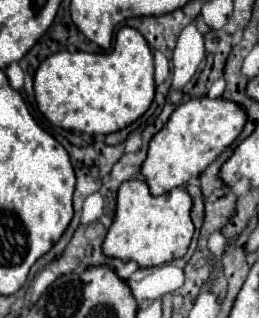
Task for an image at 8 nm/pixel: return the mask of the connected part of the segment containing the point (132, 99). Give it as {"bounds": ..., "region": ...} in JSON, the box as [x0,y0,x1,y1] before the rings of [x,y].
{"bounds":[33,26,155,134],"region":[[[129,26],[119,28],[115,36],[115,44],[107,52],[55,52],[47,56],[33,78],[35,84],[35,100],[41,114],[51,120],[53,124],[65,130],[79,130],[85,134],[111,134],[117,132],[131,122],[135,122],[143,112],[151,106],[155,96],[155,82],[153,82],[153,54],[147,40]]]}

